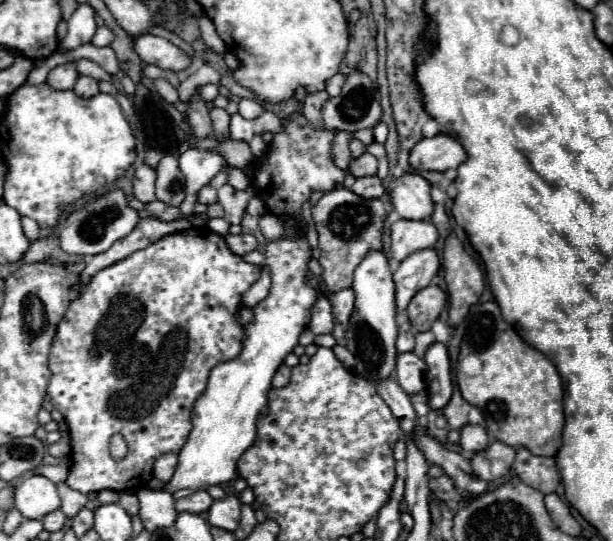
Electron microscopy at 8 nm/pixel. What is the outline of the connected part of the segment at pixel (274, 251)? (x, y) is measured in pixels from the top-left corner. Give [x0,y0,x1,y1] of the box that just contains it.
[167,225,321,493]

